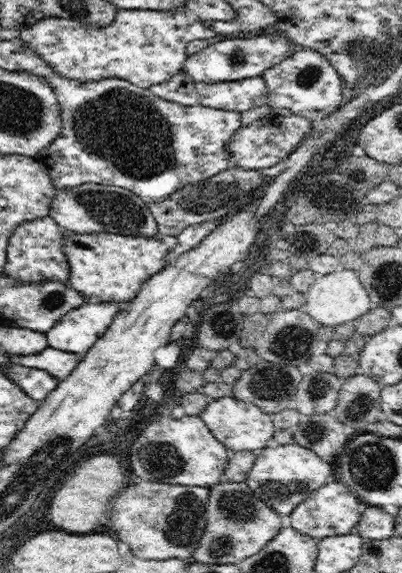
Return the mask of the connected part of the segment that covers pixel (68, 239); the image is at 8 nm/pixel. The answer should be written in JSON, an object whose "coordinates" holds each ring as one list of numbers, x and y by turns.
{"coordinates":[[65,232,65,254,69,262,73,289,81,292,87,300,97,297,100,302,115,301,122,306,129,303,141,287,155,273,166,267,167,247,157,236,122,236,115,233,69,233]]}

